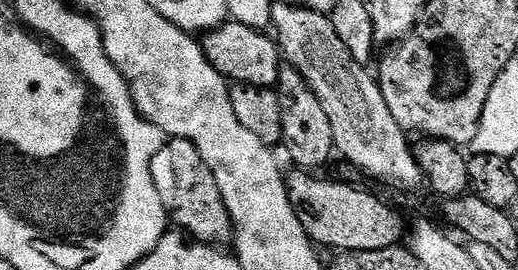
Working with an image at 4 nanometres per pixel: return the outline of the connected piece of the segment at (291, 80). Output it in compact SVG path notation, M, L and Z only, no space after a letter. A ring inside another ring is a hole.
M291 67L281 68L280 79L275 86L280 100L280 115L282 117L282 149L288 152L293 166L304 171L316 171L319 165L334 157L330 119L326 119L326 111L318 103L314 91L305 81L304 76Z

